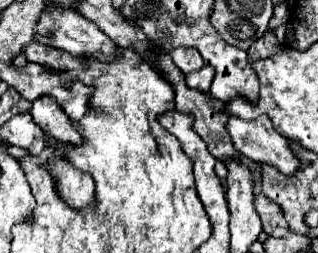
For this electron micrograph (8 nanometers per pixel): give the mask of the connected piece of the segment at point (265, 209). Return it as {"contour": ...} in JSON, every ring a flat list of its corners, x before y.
{"contour":[[258,194,254,198,256,204,256,212,262,218,262,228,270,234,270,236,286,236,288,234,288,222,284,218,282,208,272,202,266,194]]}

